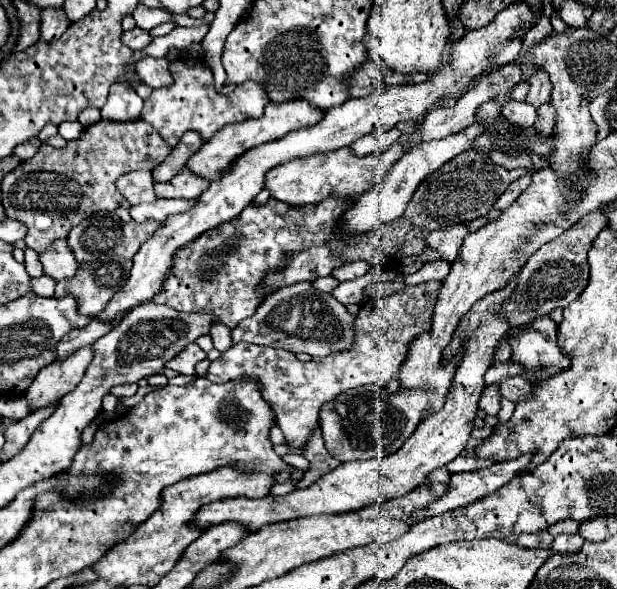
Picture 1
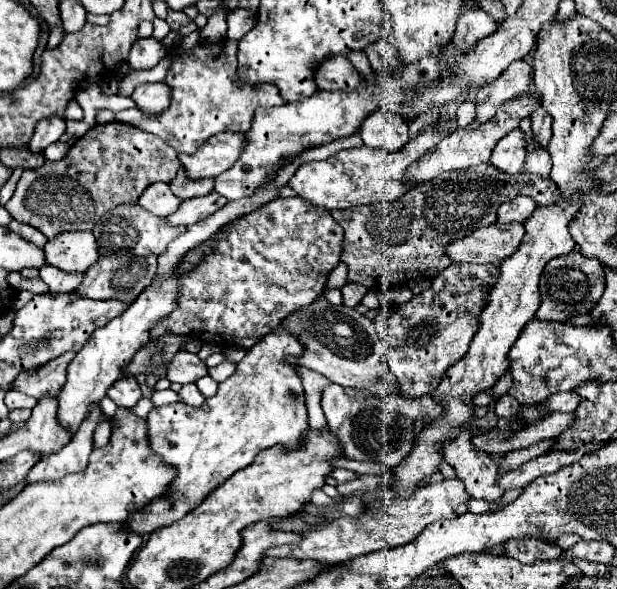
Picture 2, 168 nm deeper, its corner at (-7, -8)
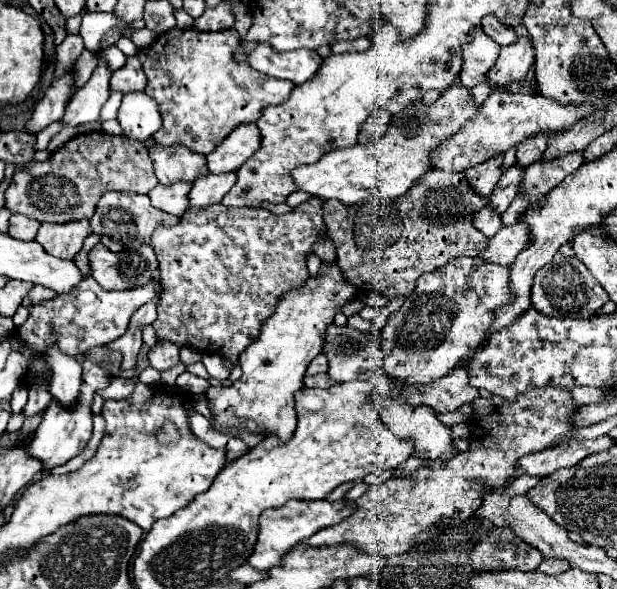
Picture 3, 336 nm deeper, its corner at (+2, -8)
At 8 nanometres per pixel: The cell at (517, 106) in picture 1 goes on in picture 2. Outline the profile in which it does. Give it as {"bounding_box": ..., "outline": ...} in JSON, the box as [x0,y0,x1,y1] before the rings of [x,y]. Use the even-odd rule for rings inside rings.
{"bounding_box":[489,129,525,175],"outline":[[[515,129],[507,133],[507,137],[499,141],[499,145],[495,145],[489,165],[503,173],[515,175],[521,171],[523,161],[525,161],[525,135],[521,133],[521,129]]]}

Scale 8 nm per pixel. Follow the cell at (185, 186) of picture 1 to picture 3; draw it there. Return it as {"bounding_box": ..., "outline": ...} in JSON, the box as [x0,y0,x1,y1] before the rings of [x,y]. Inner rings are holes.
{"bounding_box":[150,145,206,185],"outline":[[[156,145],[150,149],[150,155],[154,159],[156,177],[162,185],[172,185],[178,181],[194,183],[198,177],[206,175],[204,155],[190,153],[190,149],[182,149],[180,145],[172,145],[172,149]]]}

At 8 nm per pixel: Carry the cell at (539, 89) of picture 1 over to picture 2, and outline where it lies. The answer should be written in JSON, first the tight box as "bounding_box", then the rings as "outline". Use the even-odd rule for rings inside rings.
{"bounding_box":[531,109,551,147],"outline":[[[541,109],[537,111],[539,115],[537,117],[531,117],[531,127],[533,127],[533,135],[535,135],[535,141],[541,145],[541,147],[547,147],[549,141],[551,141],[551,117],[547,113],[543,113]]]}

